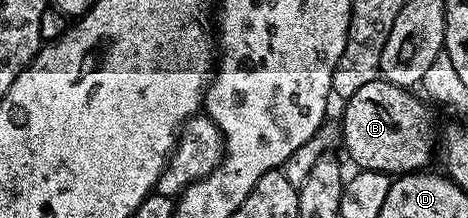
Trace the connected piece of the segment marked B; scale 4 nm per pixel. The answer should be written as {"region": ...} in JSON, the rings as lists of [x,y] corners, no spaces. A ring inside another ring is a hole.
{"region":[[[379,79],[364,83],[356,95],[345,98],[340,141],[343,146],[346,144],[347,155],[358,164],[359,170],[401,175],[422,171],[429,166],[426,164],[430,156],[436,153],[431,106],[421,96],[413,97],[412,94],[410,89],[402,89],[399,85]]]}

